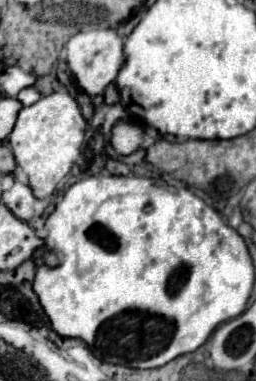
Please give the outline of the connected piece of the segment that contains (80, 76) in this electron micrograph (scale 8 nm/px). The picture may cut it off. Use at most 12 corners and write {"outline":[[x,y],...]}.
{"outline":[[113,28],[77,32],[67,66],[89,96],[115,80],[123,38]]}

